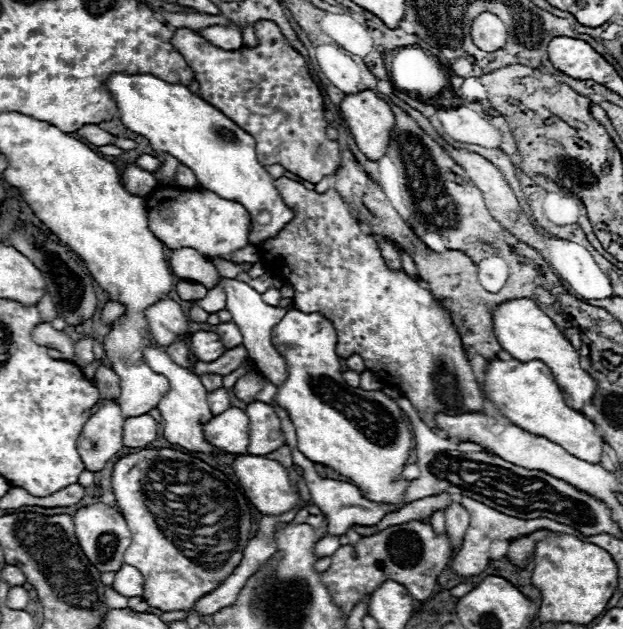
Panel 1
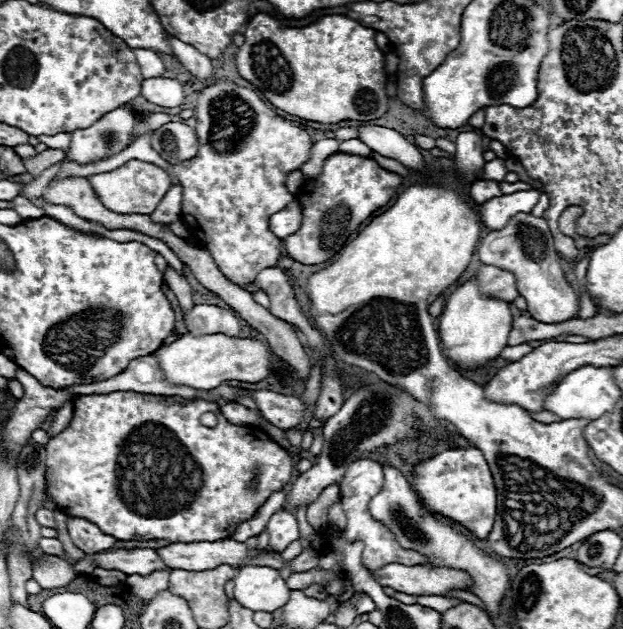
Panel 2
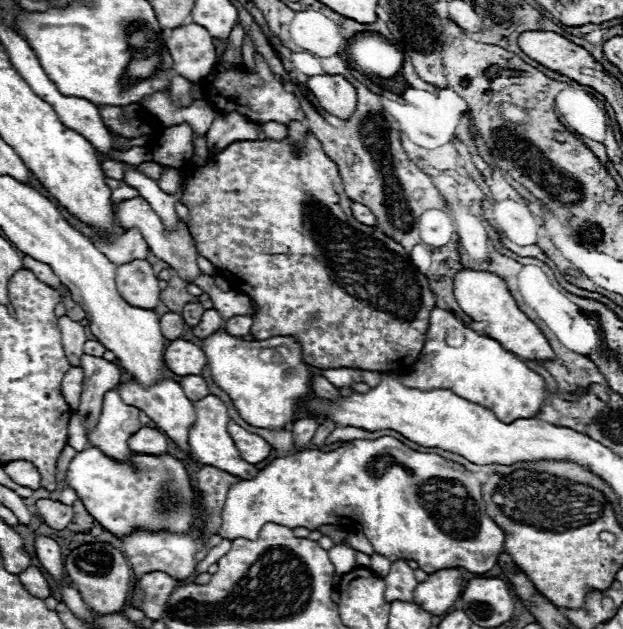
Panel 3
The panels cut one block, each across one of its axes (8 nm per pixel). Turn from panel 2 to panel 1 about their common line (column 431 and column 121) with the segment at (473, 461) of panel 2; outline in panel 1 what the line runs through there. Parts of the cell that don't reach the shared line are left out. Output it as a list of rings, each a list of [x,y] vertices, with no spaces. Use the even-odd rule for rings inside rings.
[[[170,448],[140,450],[122,456],[112,472],[112,490],[124,514],[134,544],[124,552],[124,564],[136,566],[144,576],[142,598],[162,612],[190,610],[196,600],[216,590],[240,564],[250,538],[250,506],[244,492],[210,464]]]

